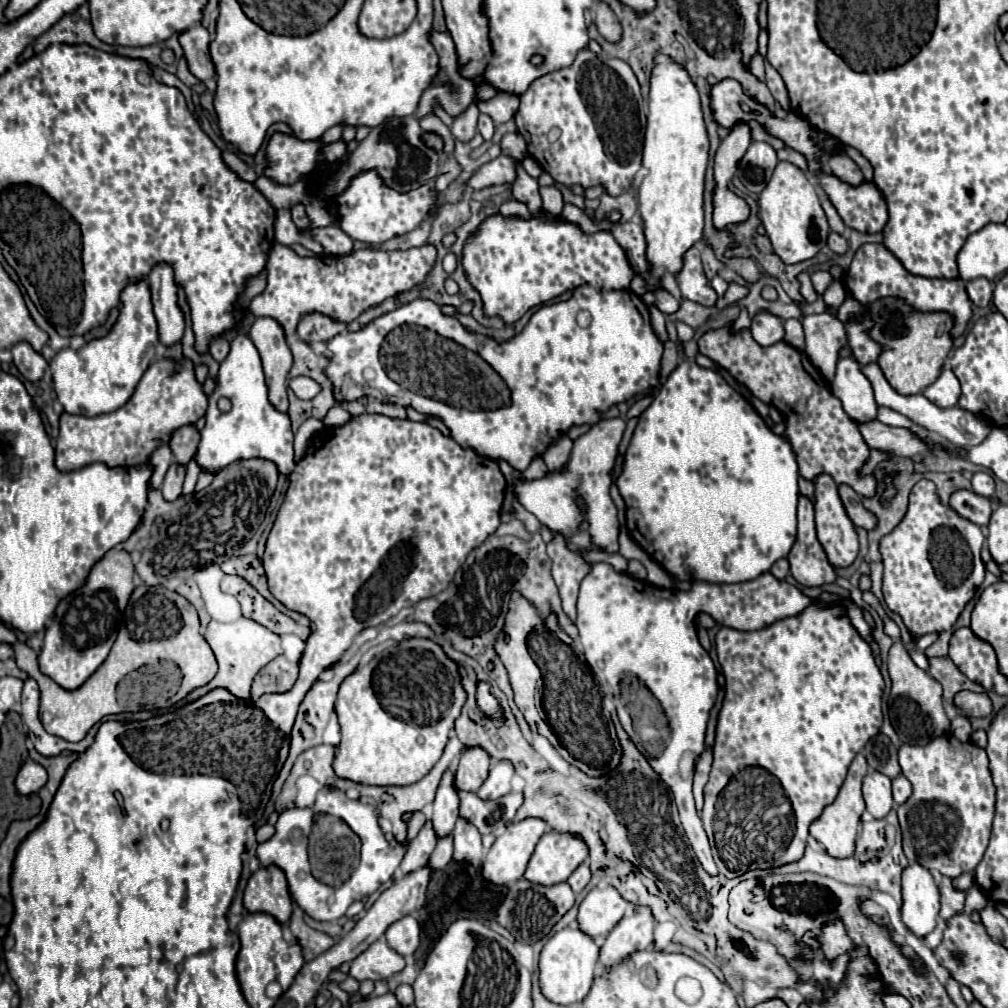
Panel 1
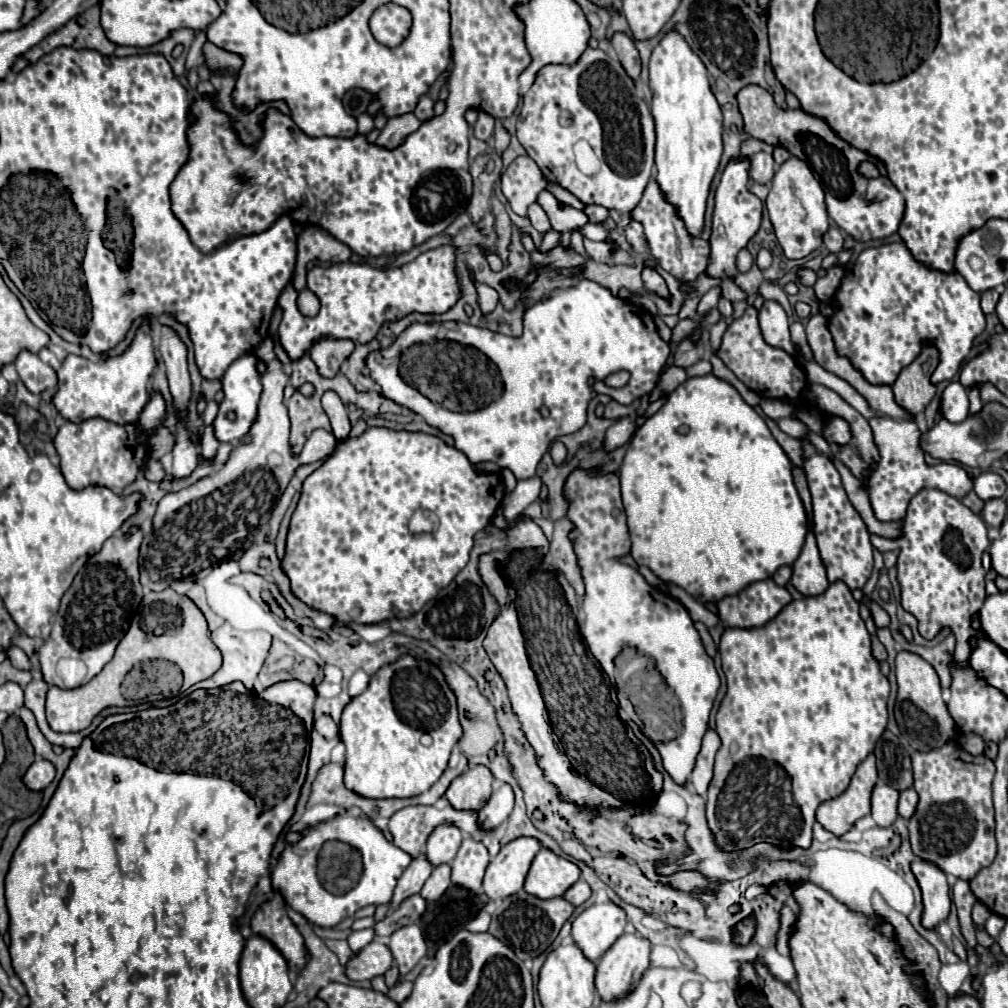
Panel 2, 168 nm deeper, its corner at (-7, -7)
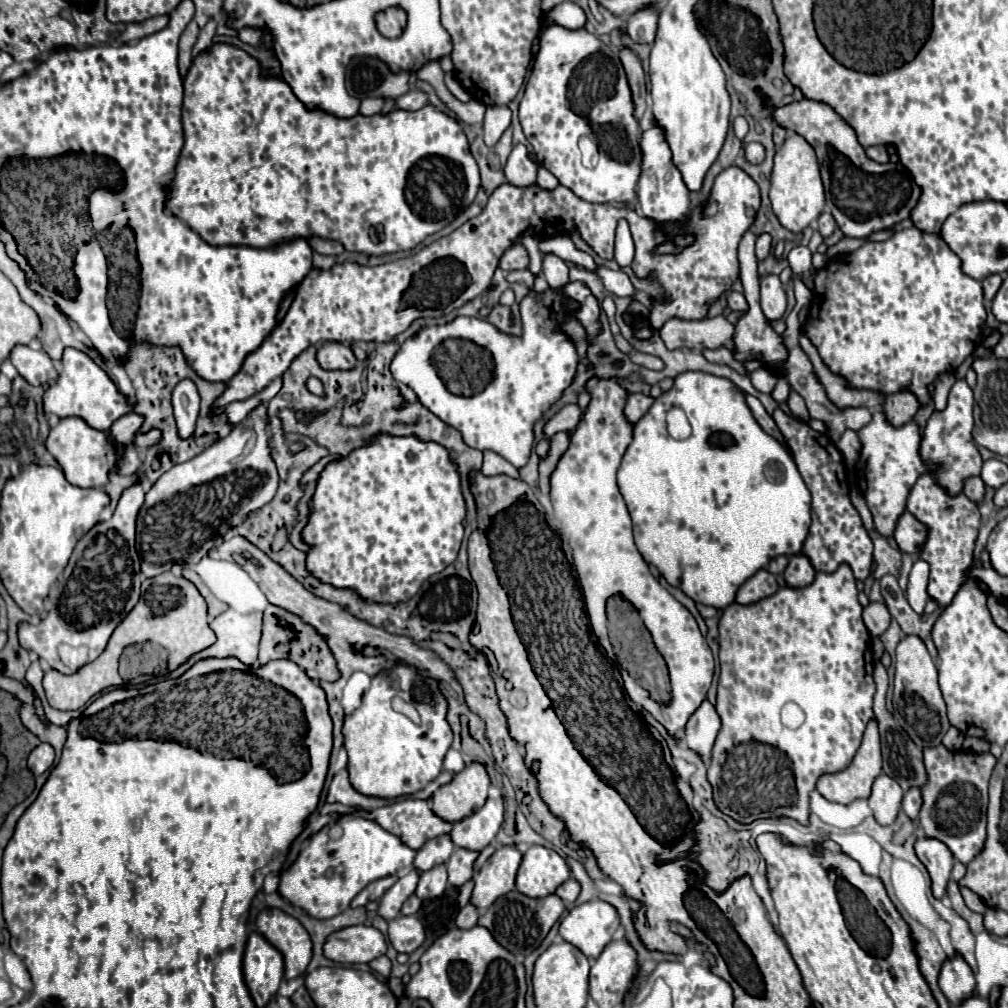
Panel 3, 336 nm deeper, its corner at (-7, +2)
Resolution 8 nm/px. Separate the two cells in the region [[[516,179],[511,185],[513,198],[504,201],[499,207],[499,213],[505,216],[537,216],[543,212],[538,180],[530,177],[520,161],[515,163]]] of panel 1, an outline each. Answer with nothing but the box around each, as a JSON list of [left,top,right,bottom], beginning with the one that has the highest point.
[[511,161,543,216],[499,198,531,216]]

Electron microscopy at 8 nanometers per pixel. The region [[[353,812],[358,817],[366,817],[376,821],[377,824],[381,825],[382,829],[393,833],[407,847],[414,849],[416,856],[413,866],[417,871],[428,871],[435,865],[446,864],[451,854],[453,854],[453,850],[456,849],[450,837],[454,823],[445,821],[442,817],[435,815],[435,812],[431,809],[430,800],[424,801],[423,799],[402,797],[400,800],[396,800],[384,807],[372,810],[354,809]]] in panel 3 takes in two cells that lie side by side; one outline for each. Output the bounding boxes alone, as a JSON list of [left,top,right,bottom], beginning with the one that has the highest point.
[[354,797,454,851],[413,834,456,872]]

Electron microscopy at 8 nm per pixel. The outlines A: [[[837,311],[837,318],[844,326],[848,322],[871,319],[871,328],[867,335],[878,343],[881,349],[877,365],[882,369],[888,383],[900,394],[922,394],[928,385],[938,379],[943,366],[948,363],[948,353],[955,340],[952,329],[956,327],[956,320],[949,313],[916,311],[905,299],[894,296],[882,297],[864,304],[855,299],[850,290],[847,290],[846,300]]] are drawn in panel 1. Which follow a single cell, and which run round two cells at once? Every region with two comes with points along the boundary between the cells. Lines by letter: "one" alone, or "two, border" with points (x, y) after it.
A: one

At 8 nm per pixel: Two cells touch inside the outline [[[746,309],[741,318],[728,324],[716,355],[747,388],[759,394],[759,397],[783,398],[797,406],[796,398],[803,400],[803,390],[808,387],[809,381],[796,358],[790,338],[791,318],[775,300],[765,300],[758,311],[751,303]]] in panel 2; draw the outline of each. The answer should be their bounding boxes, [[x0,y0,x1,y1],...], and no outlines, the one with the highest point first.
[[758,300,795,354],[715,303,809,406]]

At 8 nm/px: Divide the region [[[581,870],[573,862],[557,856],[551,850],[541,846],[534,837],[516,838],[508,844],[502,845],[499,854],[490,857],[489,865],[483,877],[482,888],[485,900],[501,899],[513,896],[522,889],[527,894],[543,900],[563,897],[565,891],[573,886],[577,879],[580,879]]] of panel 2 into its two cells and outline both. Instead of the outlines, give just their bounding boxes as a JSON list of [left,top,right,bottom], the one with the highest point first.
[[483,837,541,903],[524,847,581,900]]

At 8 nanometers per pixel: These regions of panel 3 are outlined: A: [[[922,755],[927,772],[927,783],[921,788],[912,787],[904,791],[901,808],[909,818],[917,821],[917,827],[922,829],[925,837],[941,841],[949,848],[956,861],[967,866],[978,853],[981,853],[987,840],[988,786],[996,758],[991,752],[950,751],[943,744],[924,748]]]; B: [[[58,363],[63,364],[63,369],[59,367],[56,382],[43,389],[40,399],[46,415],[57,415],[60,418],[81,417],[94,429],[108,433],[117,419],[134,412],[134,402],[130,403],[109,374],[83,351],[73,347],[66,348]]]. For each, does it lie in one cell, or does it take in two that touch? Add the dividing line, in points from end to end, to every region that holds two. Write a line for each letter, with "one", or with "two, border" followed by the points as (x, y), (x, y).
A: two, border (920, 788), (922, 802), (919, 807), (917, 820)
B: one

